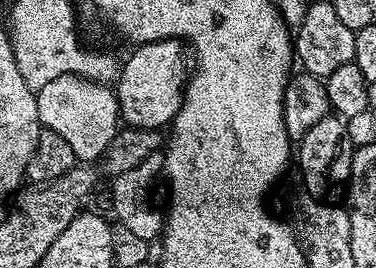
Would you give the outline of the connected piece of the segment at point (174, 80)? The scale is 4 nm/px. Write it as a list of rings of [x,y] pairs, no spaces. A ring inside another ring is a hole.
[[[152,41],[137,45],[119,69],[115,81],[117,112],[120,120],[131,129],[155,129],[172,126],[175,115],[185,98],[187,80],[187,57],[181,54],[182,42]]]

